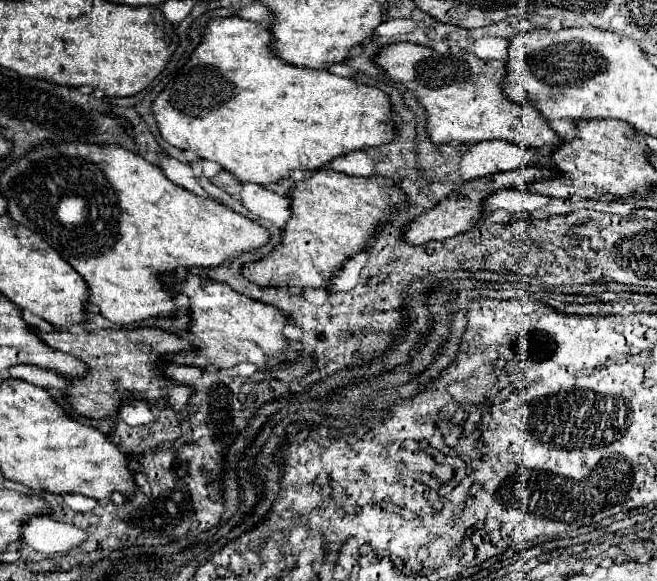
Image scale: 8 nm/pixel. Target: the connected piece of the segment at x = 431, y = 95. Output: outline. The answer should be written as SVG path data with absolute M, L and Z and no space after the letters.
M394 43L382 47L376 57L376 63L384 69L386 77L402 83L404 87L412 89L420 103L428 113L428 133L434 143L478 143L486 139L502 139L516 143L526 149L542 149L542 147L556 147L560 143L558 133L546 123L540 111L532 103L514 103L506 99L502 93L502 79L506 75L506 63L502 61L482 61L472 53L440 53L430 47L414 45L414 43Z

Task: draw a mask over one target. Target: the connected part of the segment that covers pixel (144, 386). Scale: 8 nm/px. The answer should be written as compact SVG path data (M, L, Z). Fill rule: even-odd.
M102 329L92 333L38 331L38 335L52 349L74 355L88 365L88 375L84 379L68 379L70 383L68 401L84 417L108 419L118 413L118 407L122 405L124 399L140 399L146 403L164 401L166 405L174 407L180 413L188 405L188 399L192 397L192 389L188 385L168 379L162 371L166 355L194 349L192 341L188 339L166 333L162 329L134 329L134 331ZM162 389L166 389L166 395L162 393Z

